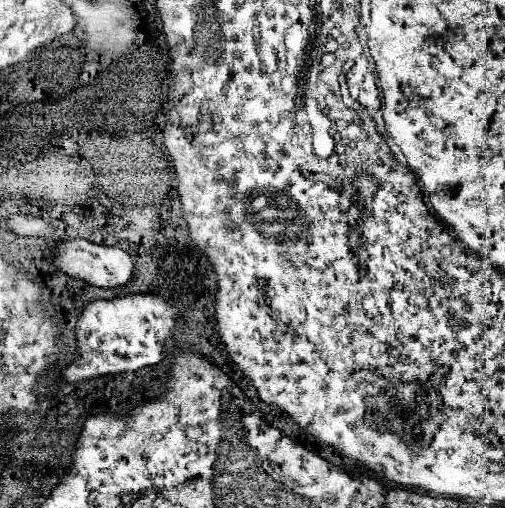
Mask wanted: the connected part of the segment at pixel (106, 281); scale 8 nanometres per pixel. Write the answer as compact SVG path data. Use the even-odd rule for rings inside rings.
M79 238L69 240L69 242L59 242L53 254L53 260L69 276L81 278L99 288L119 288L119 286L125 286L135 276L135 262L125 250L115 248L115 246L99 246L87 240L79 240Z

